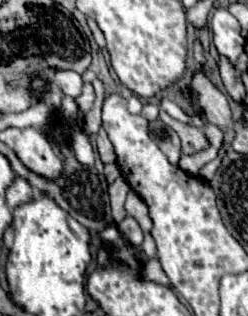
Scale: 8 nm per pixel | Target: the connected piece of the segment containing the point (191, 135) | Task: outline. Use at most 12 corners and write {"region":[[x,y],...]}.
{"region":[[165,110],[159,118],[179,134],[183,154],[207,150],[201,130],[173,120]]}

